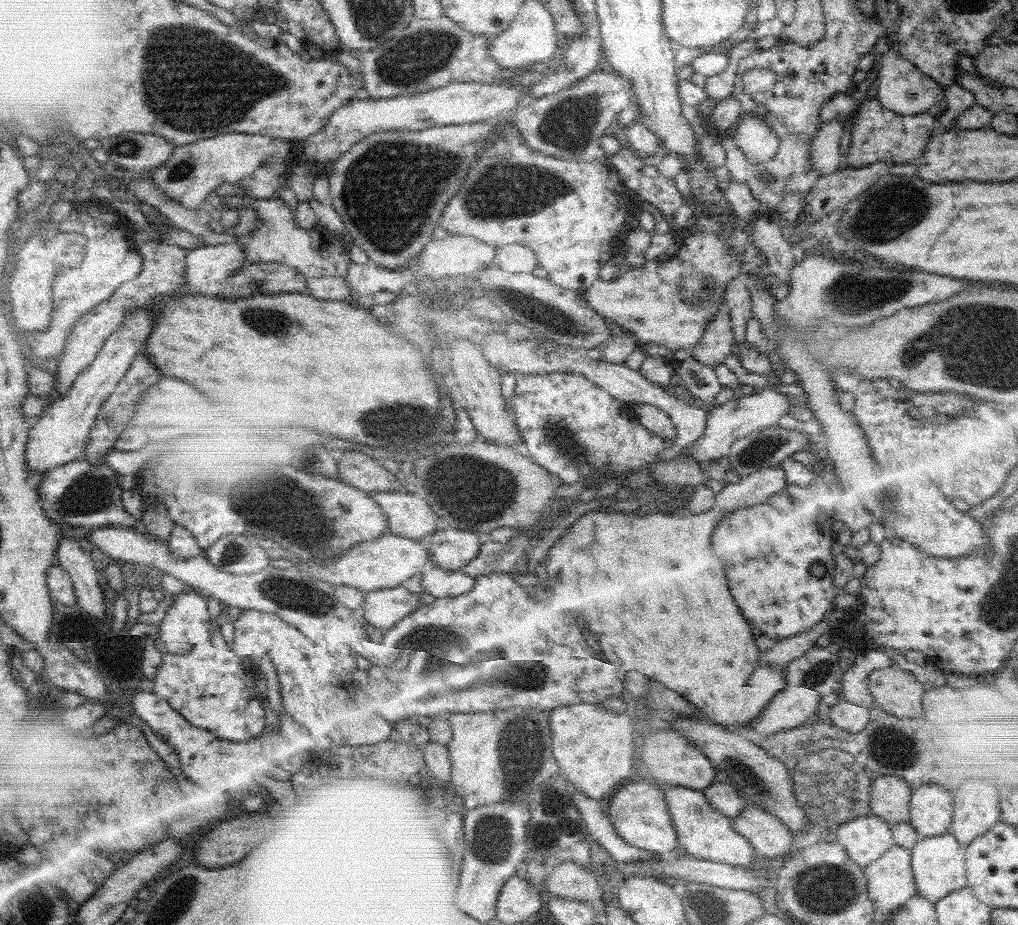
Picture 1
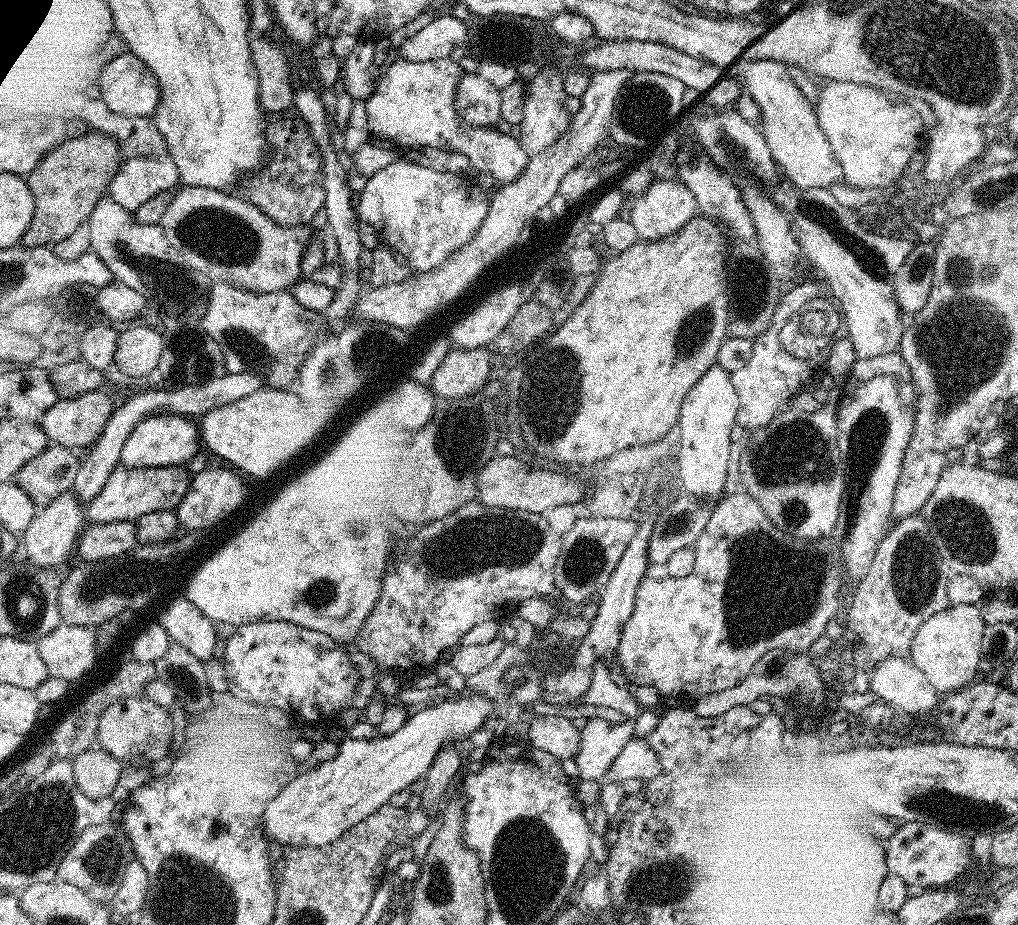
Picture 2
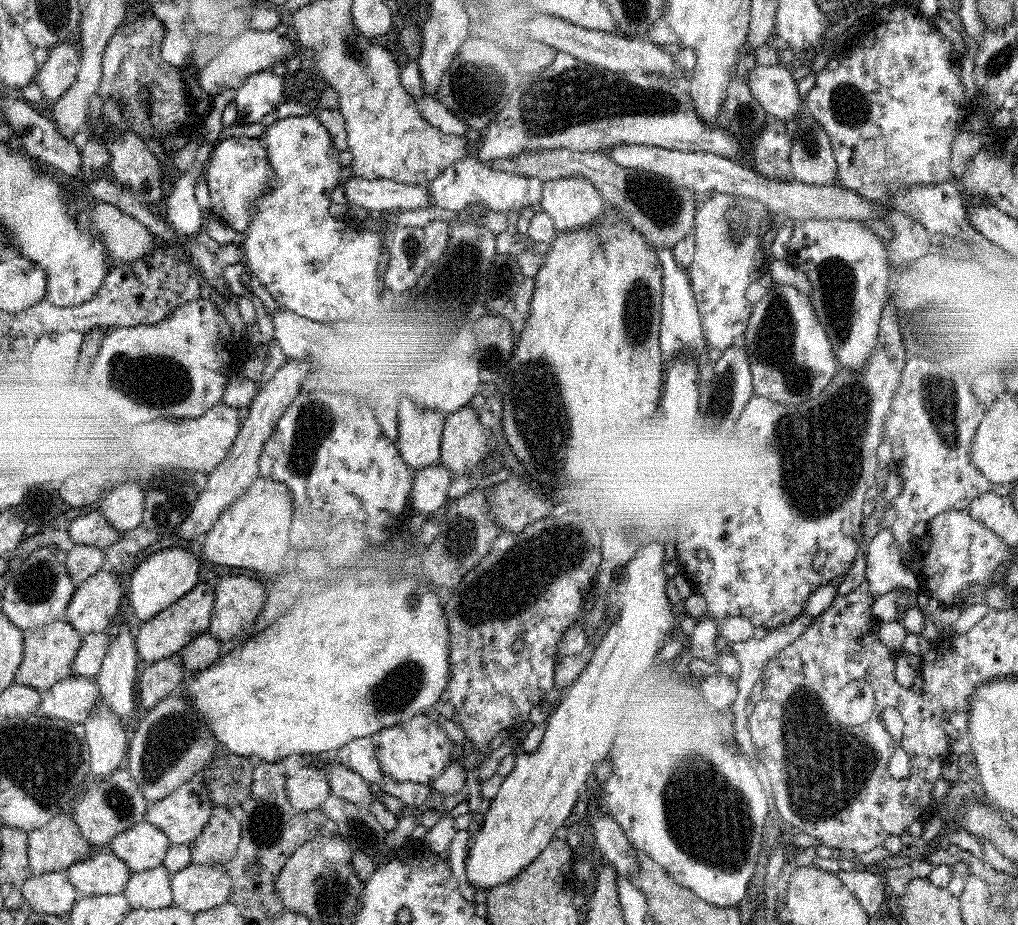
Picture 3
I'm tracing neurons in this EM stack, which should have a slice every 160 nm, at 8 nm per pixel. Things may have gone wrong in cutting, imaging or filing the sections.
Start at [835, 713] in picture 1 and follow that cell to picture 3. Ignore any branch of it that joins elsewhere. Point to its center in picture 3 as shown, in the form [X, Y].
[306, 790]

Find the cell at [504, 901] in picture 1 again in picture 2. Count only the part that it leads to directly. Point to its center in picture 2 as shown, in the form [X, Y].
[116, 302]

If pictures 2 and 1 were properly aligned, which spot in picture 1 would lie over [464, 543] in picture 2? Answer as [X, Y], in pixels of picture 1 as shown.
[581, 460]

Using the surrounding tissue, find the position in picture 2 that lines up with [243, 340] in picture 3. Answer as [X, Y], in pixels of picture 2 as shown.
[338, 256]

